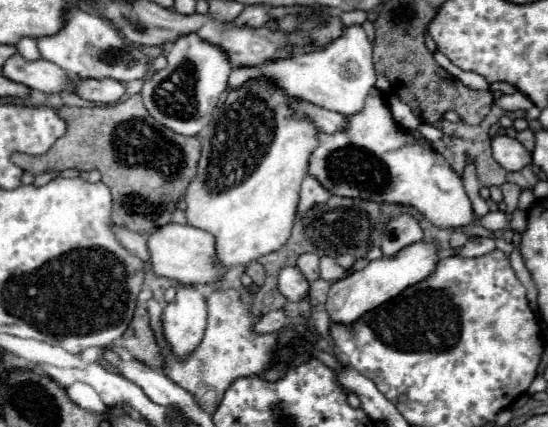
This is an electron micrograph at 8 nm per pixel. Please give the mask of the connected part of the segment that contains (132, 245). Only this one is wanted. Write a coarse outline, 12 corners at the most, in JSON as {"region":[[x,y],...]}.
{"region":[[126,228],[116,236],[126,250],[144,262],[150,260],[146,236]]}

